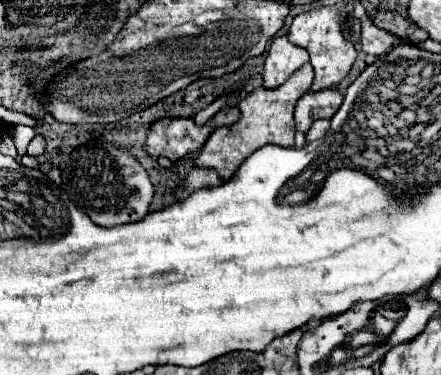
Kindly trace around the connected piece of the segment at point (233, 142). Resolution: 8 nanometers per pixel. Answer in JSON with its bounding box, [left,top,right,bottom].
[196,65,312,179]

